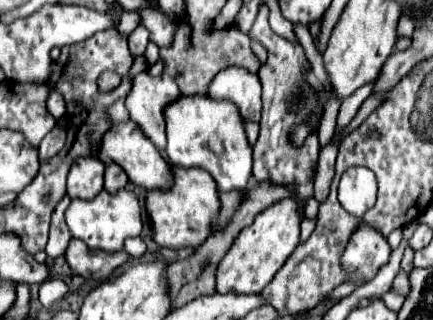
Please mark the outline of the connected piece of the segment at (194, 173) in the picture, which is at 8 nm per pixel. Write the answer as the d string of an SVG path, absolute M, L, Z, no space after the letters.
M171 164L173 184L169 190L149 190L145 198L145 208L153 224L153 238L165 248L191 248L201 246L211 234L211 218L219 212L217 186L211 174L203 168L183 168Z

